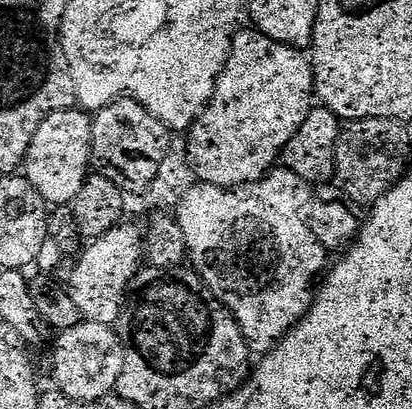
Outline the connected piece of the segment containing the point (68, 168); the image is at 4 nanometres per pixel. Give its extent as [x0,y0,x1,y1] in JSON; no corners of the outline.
[22,107,92,204]

